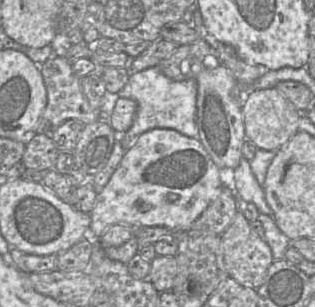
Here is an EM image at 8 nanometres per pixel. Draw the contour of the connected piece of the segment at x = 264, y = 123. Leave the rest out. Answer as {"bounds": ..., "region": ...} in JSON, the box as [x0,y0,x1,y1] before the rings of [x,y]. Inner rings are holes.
{"bounds":[243,87,299,150],"region":[[[275,87],[250,91],[243,101],[243,123],[245,138],[249,139],[258,149],[278,150],[299,130],[298,111]]]}

